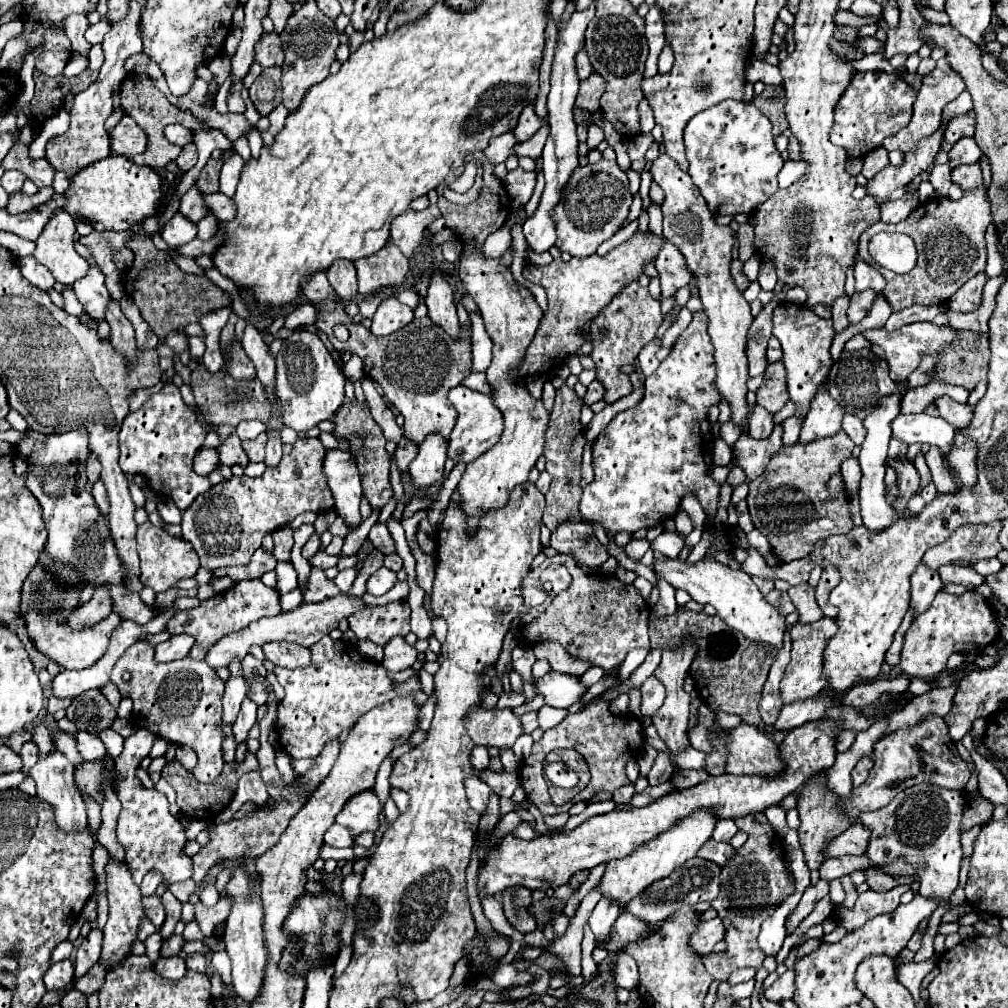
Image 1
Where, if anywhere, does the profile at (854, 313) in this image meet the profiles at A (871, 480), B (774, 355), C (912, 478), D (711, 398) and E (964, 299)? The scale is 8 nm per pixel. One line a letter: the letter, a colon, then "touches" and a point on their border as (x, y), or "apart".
A: apart
B: apart
C: apart
D: apart
E: apart

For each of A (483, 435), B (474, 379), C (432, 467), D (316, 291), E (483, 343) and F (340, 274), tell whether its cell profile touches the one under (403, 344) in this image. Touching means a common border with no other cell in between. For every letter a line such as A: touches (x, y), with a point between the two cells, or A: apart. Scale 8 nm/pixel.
A: touches (454, 408)
B: touches (465, 377)
C: touches (433, 432)
D: touches (324, 299)
E: touches (471, 348)
F: touches (340, 298)

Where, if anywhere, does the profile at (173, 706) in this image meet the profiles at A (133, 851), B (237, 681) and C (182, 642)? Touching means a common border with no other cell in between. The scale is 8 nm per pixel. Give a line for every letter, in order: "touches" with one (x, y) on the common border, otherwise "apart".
A: touches (148, 730)
B: touches (221, 703)
C: touches (168, 661)

